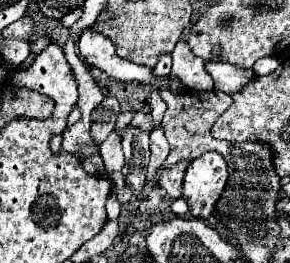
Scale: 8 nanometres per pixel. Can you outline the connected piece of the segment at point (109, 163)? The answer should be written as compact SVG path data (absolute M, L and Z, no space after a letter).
M112 131L106 141L102 141L100 155L102 155L106 171L122 171L124 153L122 153L122 147L120 147L120 135L116 131Z

